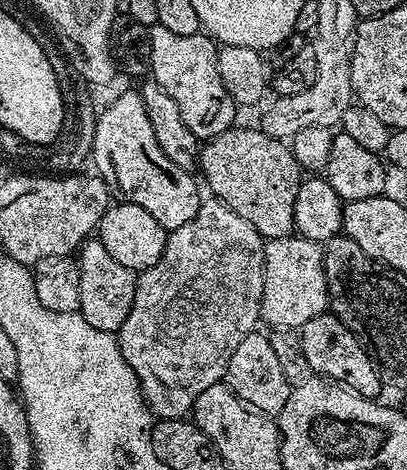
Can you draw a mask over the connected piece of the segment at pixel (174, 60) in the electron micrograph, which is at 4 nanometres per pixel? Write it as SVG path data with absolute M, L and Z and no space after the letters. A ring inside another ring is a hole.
M160 24L149 26L149 30L152 47L149 76L176 99L176 107L180 107L180 116L192 135L209 139L231 129L235 124L236 104L221 82L217 67L219 46L214 38L205 32L175 35Z

